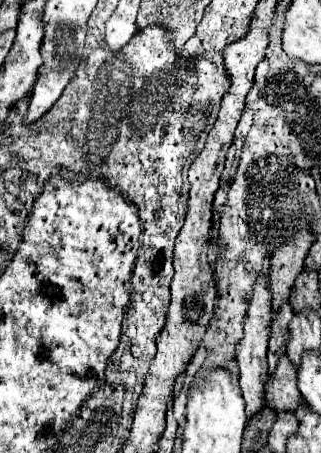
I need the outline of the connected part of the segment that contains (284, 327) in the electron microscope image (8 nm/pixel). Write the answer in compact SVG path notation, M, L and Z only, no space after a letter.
M284 304L278 310L278 318L274 320L272 326L272 336L270 336L270 346L268 346L268 366L270 372L276 368L276 362L282 358L282 354L286 354L286 340L288 340L288 324L294 316L290 304Z

